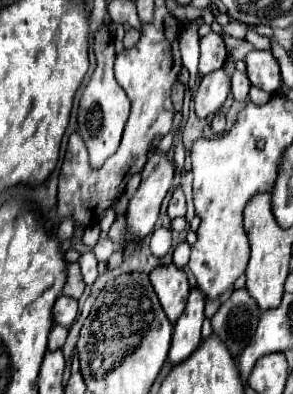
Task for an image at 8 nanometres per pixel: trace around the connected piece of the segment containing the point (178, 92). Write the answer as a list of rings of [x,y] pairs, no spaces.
[[[176,81],[176,83],[174,83],[174,89],[172,89],[172,103],[174,103],[174,109],[176,109],[176,111],[182,111],[184,93],[186,93],[186,87],[184,87],[180,81]]]

